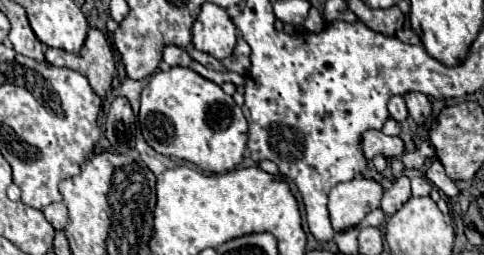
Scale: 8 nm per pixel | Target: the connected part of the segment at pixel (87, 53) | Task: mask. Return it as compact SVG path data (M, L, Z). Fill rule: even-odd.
M89 29L87 41L79 53L65 53L61 49L47 49L45 59L55 67L67 67L81 73L91 89L105 97L115 77L115 55L109 39L99 29Z

